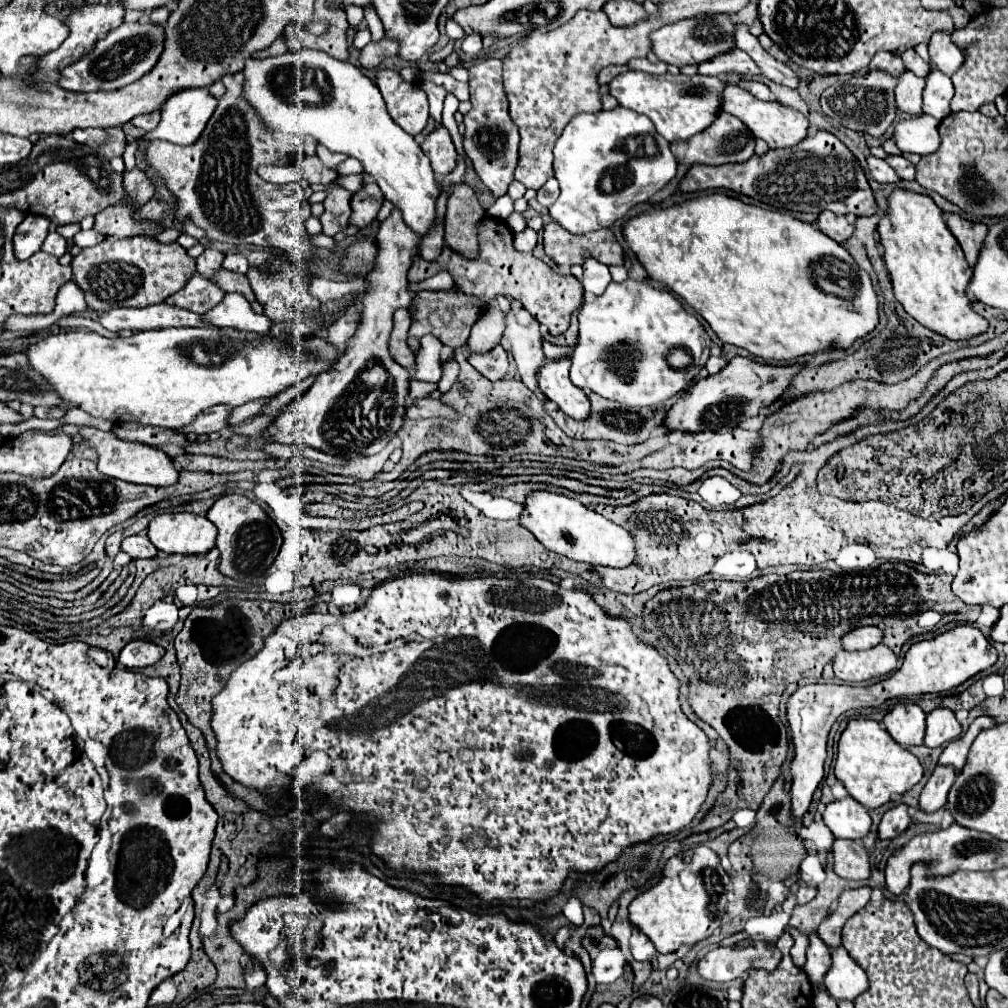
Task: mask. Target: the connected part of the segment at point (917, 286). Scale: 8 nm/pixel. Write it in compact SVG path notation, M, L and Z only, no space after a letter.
M895 188L887 198L887 212L879 220L877 232L885 248L885 266L891 274L895 298L903 308L929 330L951 338L967 340L987 330L987 320L973 312L965 288L971 280L971 266L967 264L959 242L943 220L943 212L927 194Z

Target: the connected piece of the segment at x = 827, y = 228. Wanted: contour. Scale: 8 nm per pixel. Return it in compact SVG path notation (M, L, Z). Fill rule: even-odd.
M823 210L817 218L817 228L827 234L829 238L833 238L835 242L845 242L851 234L853 234L853 224L847 220L847 216L837 216L833 212Z

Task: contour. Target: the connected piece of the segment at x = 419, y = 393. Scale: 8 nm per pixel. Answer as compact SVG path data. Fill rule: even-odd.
M411 380L411 386L409 386L409 400L429 396L429 392L435 390L435 388L437 388L435 382L419 382L419 380Z

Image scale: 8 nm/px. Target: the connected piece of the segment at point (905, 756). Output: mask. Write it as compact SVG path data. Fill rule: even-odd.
M849 720L837 744L835 776L843 782L845 790L865 808L879 808L891 800L891 794L905 794L923 776L923 766L917 756L897 744L887 730L875 720Z

